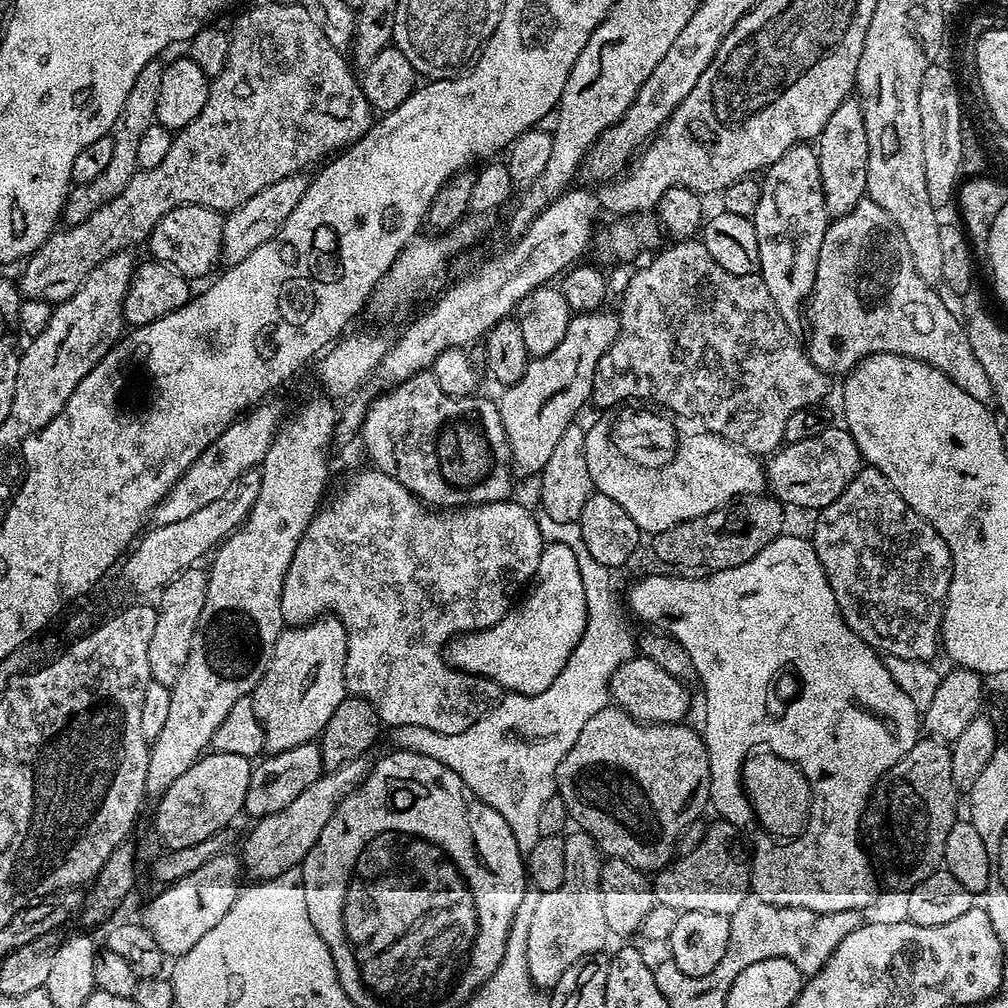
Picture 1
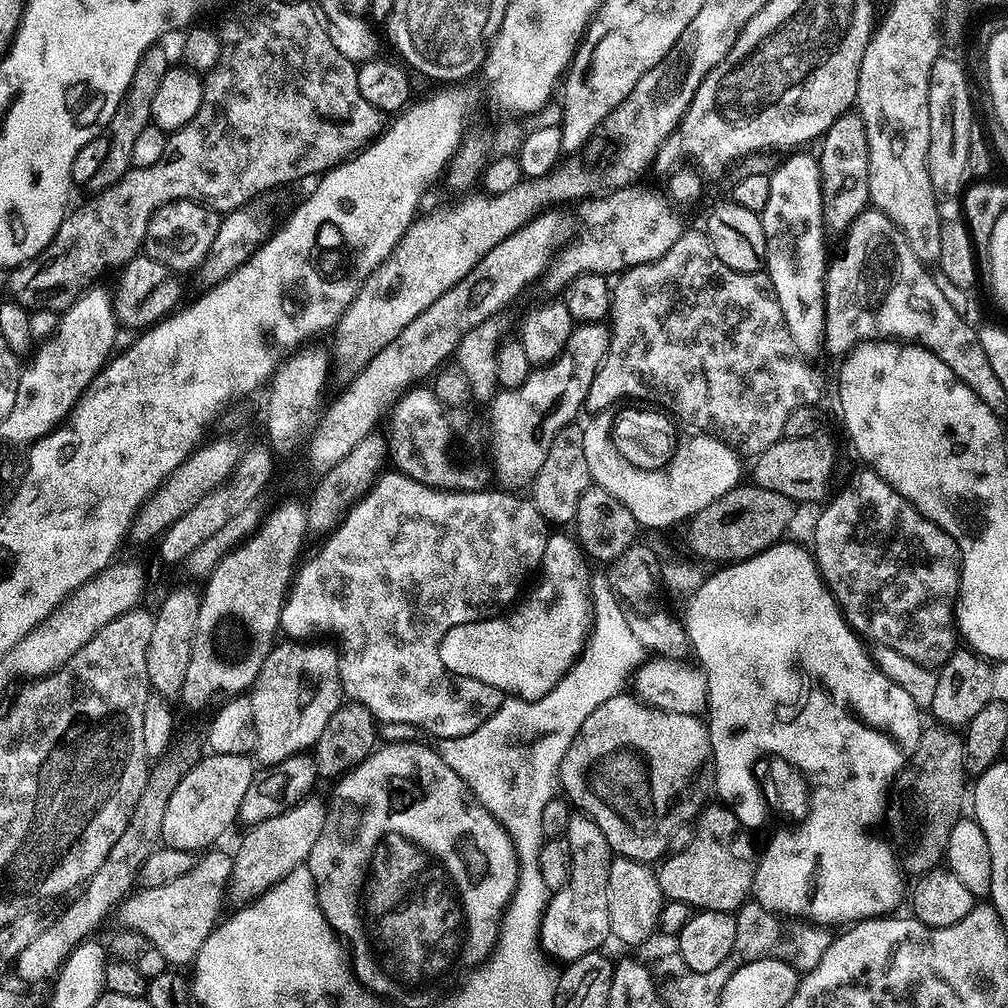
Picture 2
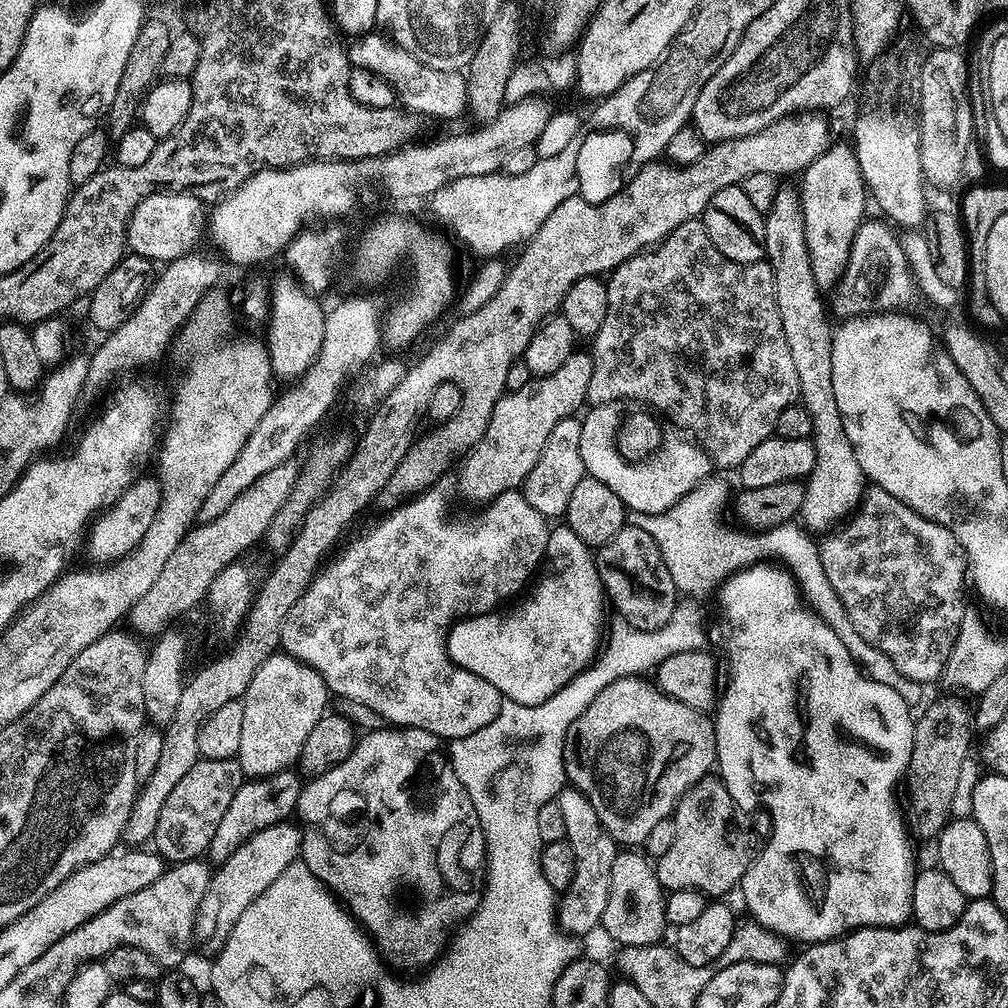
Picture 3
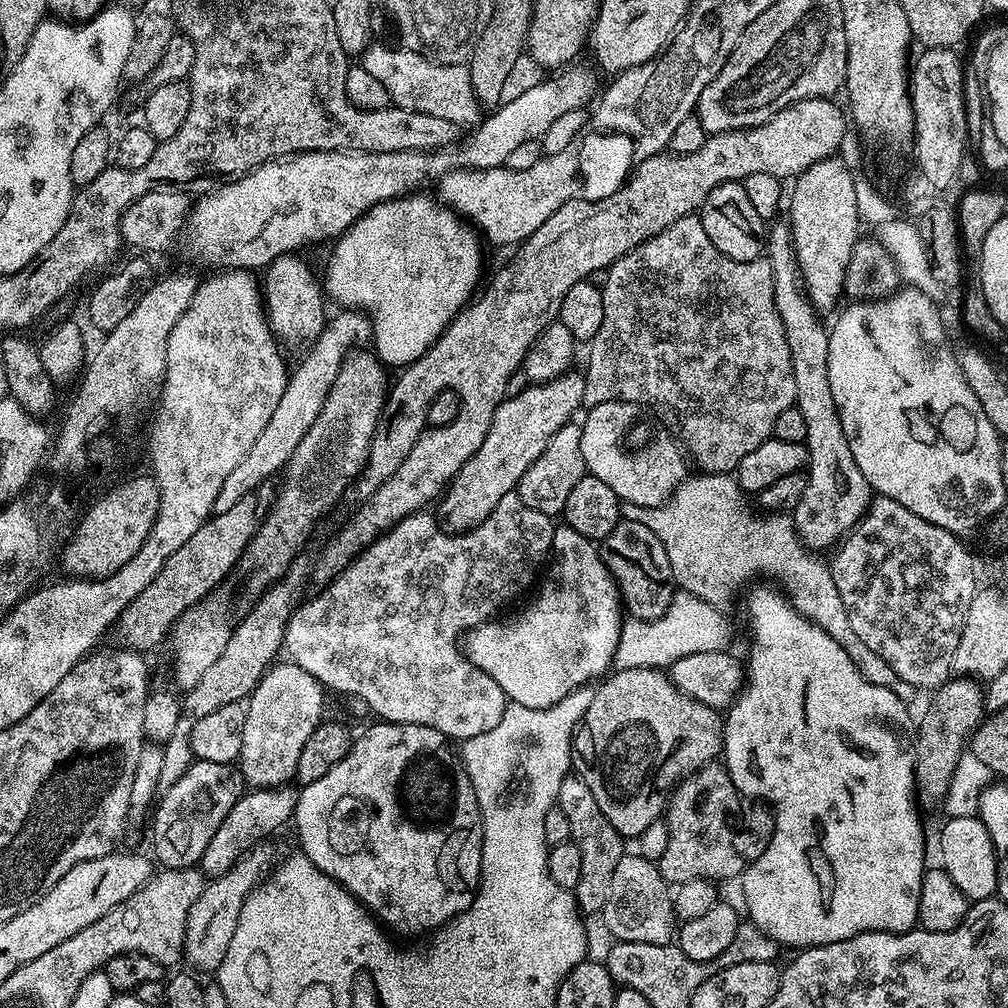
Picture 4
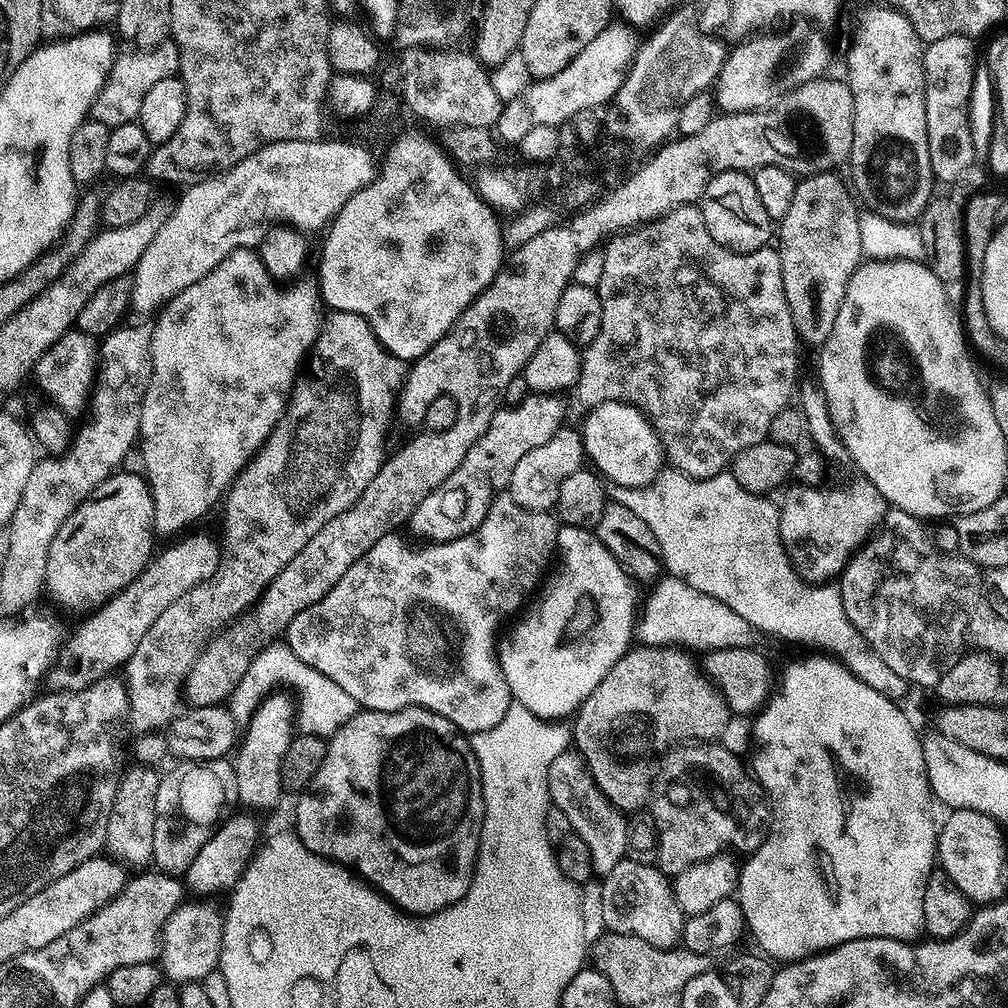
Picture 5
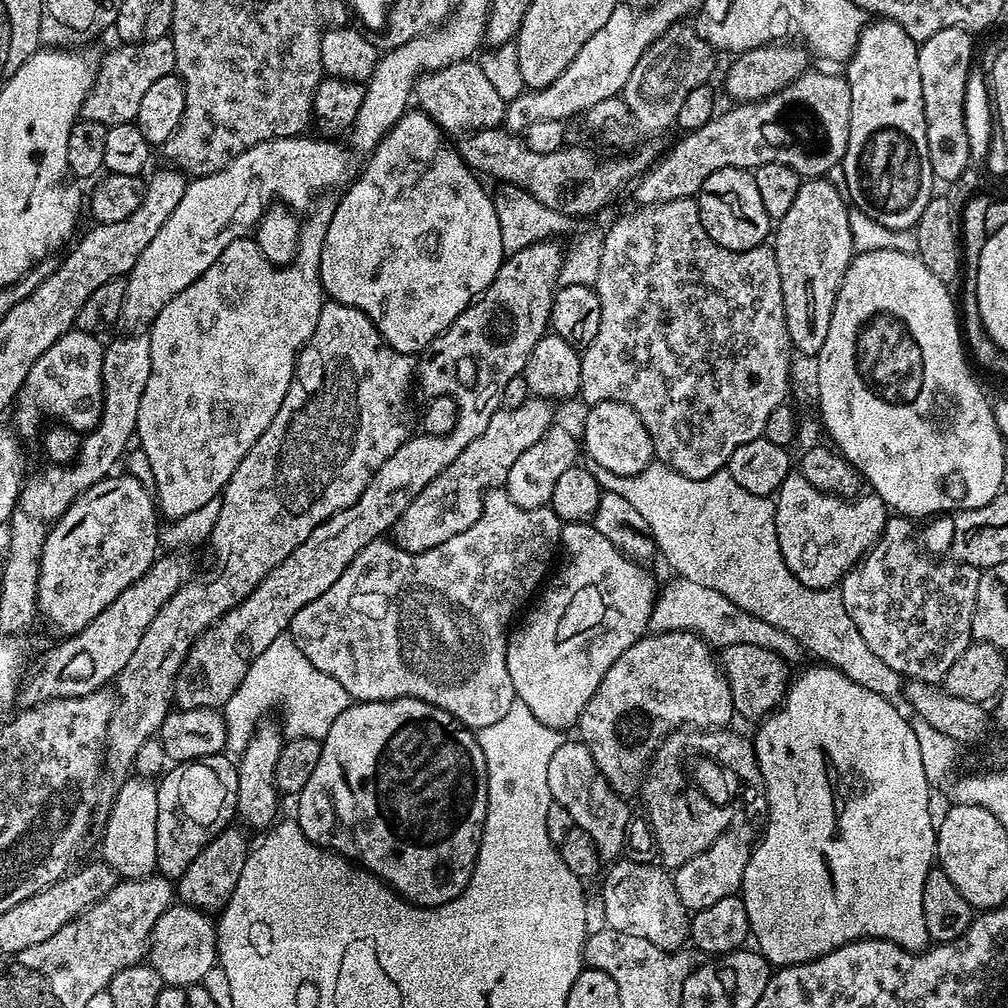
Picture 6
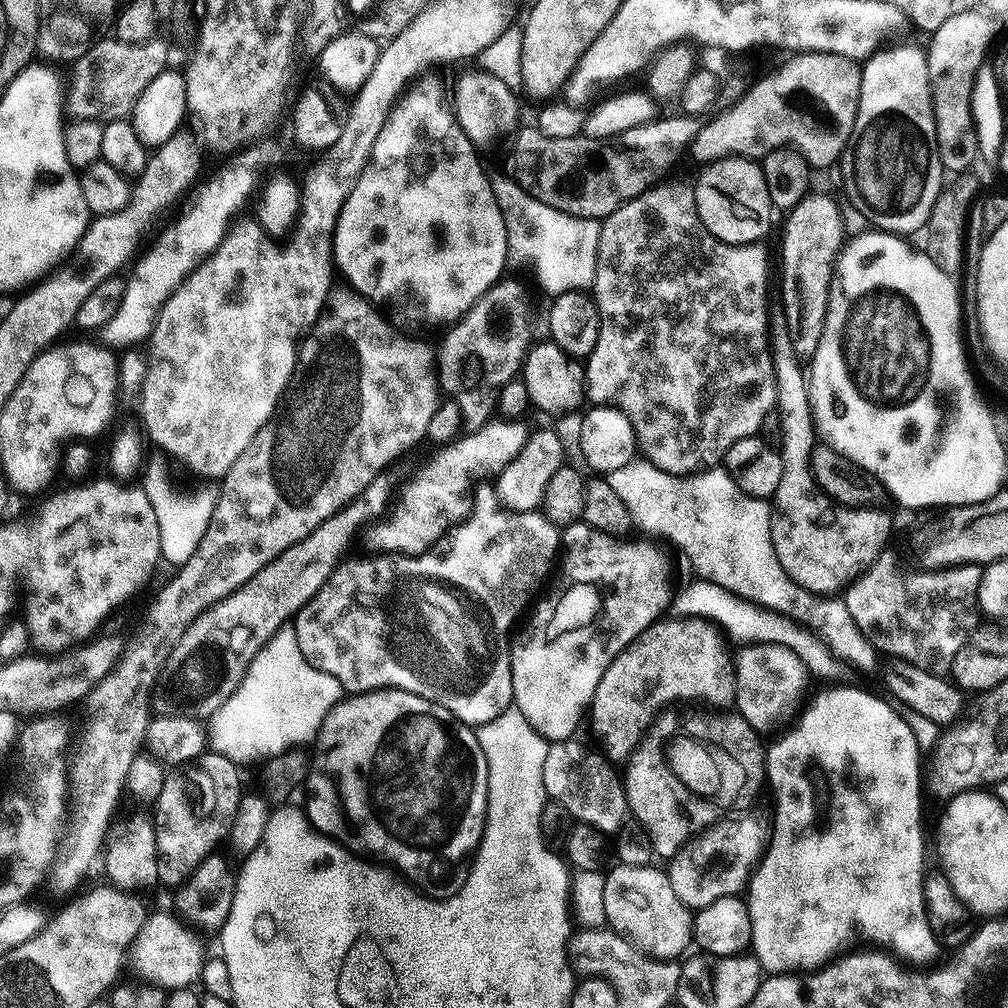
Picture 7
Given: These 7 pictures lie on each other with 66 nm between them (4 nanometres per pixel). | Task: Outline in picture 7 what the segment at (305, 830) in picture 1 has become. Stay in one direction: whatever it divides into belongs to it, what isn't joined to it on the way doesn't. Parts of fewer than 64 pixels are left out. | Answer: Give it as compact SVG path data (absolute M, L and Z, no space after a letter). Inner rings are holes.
M171 911L168 912L156 912L153 916L151 913L145 919L132 939L130 960L132 956L132 968L145 984L156 984L165 990L187 988L199 981L206 952L200 949L196 934Z

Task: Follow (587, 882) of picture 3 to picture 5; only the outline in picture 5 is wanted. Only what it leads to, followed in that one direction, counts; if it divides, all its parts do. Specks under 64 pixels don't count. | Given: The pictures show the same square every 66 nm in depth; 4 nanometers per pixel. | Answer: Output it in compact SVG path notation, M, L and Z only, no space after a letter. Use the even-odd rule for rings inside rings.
M569 750L551 763L548 797L551 805L562 810L569 819L573 835L586 842L586 850L590 850L592 859L592 870L597 877L608 876L610 870L614 870L614 866L618 866L618 862L629 855L627 819L603 795L579 753Z

